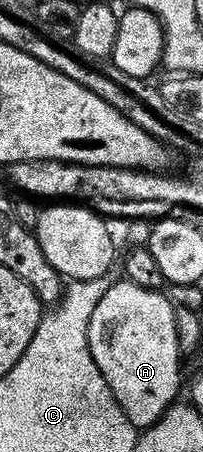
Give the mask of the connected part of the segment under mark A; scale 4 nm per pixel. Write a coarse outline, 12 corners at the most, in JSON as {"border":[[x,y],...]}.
{"border":[[113,282],[90,317],[94,365],[135,427],[177,402],[164,291]]}

